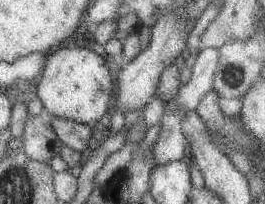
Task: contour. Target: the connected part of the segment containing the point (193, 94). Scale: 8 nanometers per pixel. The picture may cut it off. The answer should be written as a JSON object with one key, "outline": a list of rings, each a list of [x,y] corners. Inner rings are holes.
{"outline":[[[200,49],[196,55],[196,61],[190,69],[190,79],[186,81],[186,85],[180,85],[174,93],[174,97],[170,97],[164,105],[164,113],[160,115],[160,135],[156,139],[156,147],[154,147],[154,165],[156,163],[168,163],[168,161],[180,161],[184,157],[184,149],[186,149],[186,139],[182,133],[182,121],[186,117],[186,113],[196,111],[196,103],[206,95],[206,91],[212,91],[212,73],[218,65],[218,49]]]}

